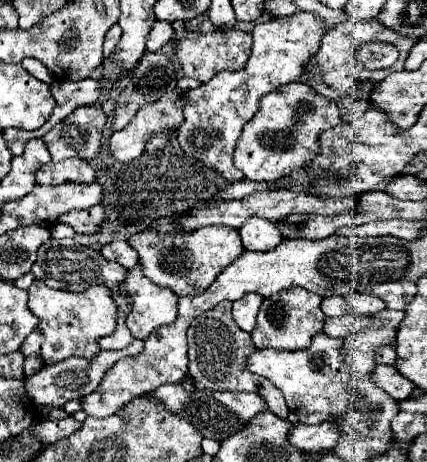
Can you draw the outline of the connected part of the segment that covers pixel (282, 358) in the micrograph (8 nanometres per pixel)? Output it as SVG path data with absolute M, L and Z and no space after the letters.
M318 334L316 338L312 338L310 348L300 352L256 350L248 360L248 368L268 378L278 390L284 392L288 408L298 416L302 424L322 424L326 420L342 418L350 404L356 400L350 388L352 372L344 362L342 346L342 340Z

